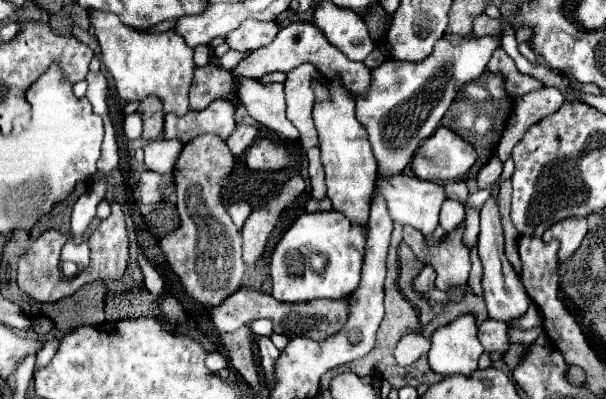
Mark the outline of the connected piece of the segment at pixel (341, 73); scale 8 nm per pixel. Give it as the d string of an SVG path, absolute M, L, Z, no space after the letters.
M295 20L295 22L287 24L285 28L281 28L271 44L259 46L255 50L247 50L245 58L239 60L231 72L235 76L243 76L243 78L261 78L261 76L275 72L275 70L289 72L289 70L301 66L303 62L311 62L329 80L335 80L335 78L343 80L341 84L347 84L347 88L351 88L353 94L363 94L369 88L371 72L367 70L367 66L363 62L353 62L347 56L343 56L343 52L339 52L323 36L323 32L319 32L319 28L315 28L311 22L303 22L303 20Z

